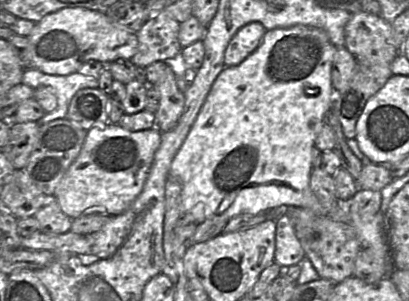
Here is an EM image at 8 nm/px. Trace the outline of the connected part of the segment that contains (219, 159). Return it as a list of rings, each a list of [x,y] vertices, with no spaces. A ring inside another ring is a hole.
[[[296,25],[267,30],[253,53],[236,66],[224,67],[218,75],[172,160],[169,174],[180,180],[183,215],[192,215],[197,223],[215,217],[229,221],[242,214],[266,213],[279,206],[310,209],[317,215],[325,215],[353,227],[362,242],[362,248],[369,247],[377,257],[384,259],[386,277],[390,278],[392,263],[384,214],[360,215],[351,212],[347,200],[337,200],[326,209],[310,188],[313,169],[311,150],[333,105],[331,70],[335,48],[326,32],[319,28]]]

